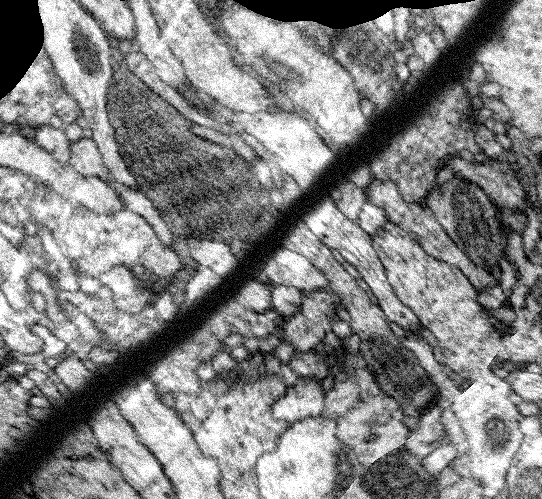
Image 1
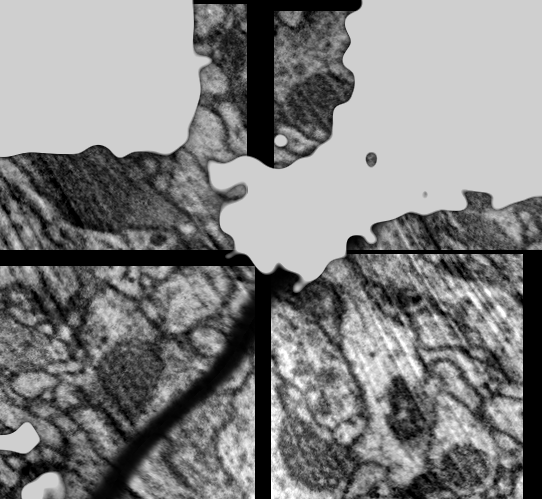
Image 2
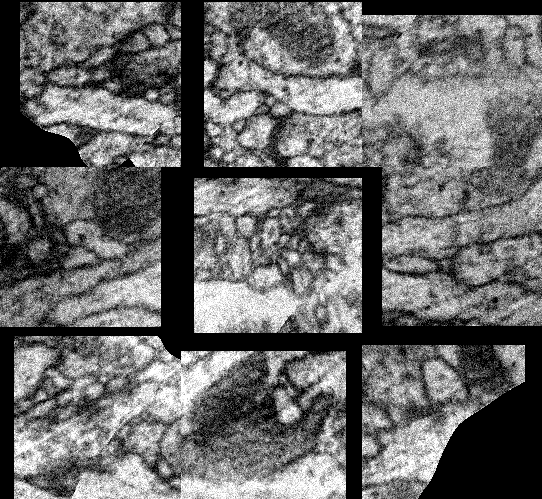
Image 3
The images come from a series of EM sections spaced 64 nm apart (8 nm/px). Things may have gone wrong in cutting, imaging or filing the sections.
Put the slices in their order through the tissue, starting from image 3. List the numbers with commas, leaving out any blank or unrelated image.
3, 2, 1

